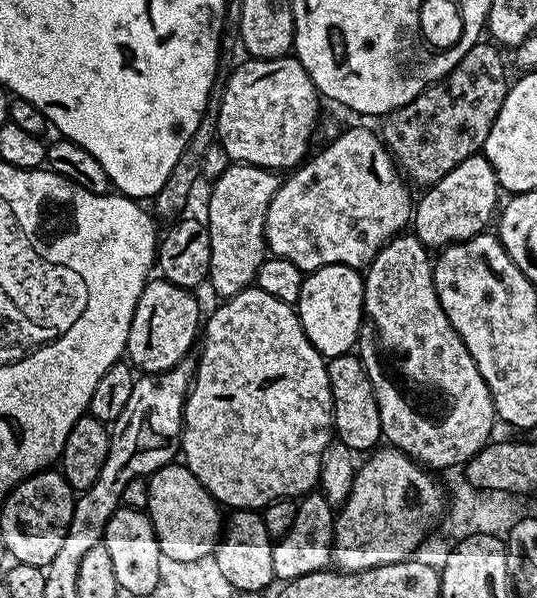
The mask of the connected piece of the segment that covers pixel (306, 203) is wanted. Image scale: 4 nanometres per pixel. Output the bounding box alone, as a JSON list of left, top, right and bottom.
[265,128,413,274]

